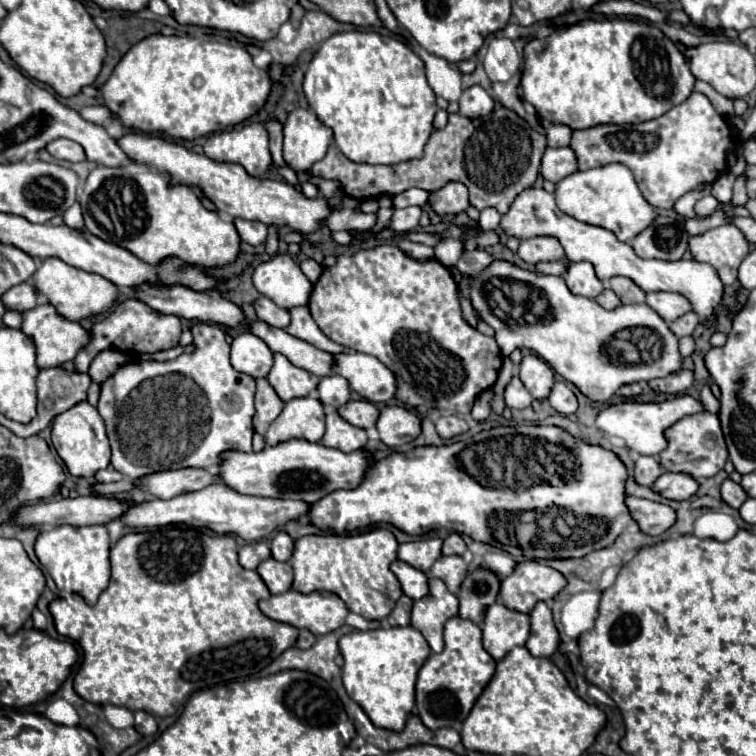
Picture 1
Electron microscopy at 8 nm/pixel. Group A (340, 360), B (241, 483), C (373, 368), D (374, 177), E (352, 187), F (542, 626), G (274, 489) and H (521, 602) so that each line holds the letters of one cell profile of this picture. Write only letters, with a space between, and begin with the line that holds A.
A C
B G
D E
F
H

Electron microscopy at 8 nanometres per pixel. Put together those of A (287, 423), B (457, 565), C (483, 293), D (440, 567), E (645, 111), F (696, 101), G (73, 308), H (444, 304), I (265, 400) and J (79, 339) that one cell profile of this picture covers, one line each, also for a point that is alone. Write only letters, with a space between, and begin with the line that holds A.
A
B D
C
E
F
G
H
I
J

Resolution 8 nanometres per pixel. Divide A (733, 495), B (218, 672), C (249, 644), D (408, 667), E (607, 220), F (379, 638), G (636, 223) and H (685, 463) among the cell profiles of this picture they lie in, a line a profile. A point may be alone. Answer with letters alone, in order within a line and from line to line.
A
B C
D F
E G
H

